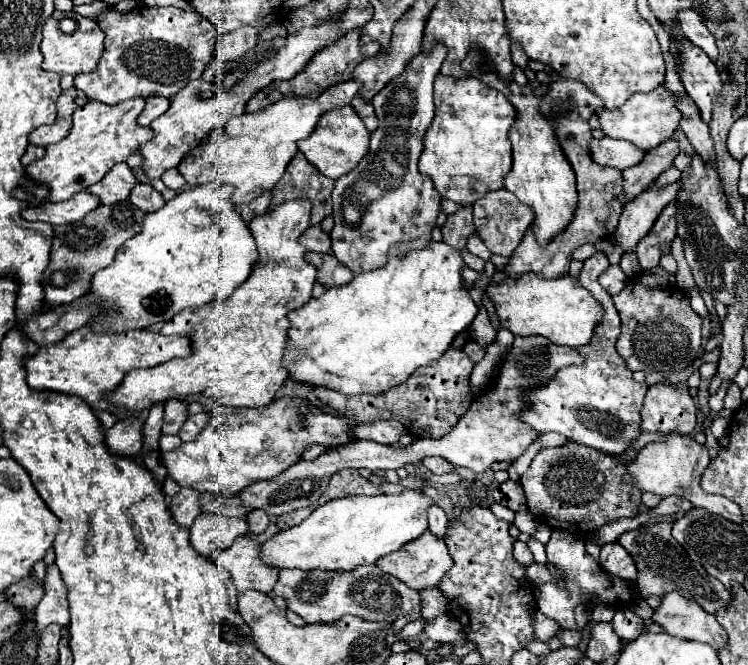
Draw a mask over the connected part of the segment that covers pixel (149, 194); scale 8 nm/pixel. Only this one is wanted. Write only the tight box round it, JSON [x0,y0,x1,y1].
[130,184,166,212]

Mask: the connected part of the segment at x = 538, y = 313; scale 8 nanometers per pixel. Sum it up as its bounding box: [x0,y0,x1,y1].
[486,274,604,348]

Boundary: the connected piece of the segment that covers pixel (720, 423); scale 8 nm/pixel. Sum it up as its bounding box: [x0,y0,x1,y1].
[712,416,728,440]

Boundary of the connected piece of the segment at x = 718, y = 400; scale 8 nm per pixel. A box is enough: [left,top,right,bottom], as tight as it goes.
[709,381,732,411]

